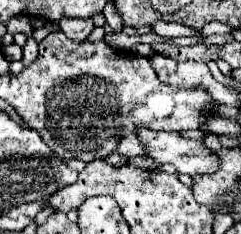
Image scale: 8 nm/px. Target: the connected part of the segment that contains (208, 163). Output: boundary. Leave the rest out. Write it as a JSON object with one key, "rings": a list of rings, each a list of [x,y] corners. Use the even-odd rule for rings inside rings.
{"rings":[[[137,130],[135,134],[151,158],[155,158],[159,164],[173,164],[179,174],[197,176],[219,170],[219,156],[199,140],[153,130]]]}

